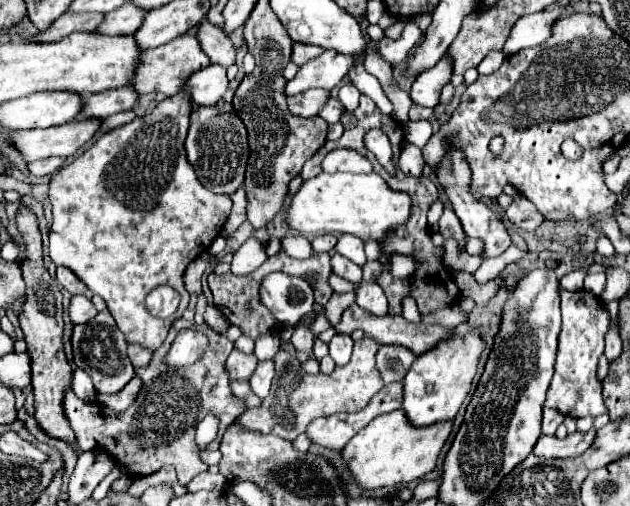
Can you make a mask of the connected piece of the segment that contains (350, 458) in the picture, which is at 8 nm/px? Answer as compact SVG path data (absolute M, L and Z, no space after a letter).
M403 410L387 412L383 416L377 416L367 428L363 428L363 432L357 432L357 436L349 440L349 444L341 450L341 454L351 474L355 476L357 484L361 484L361 488L365 490L411 482L435 468L439 452L451 434L451 426L453 420L415 428L413 424L407 422Z

